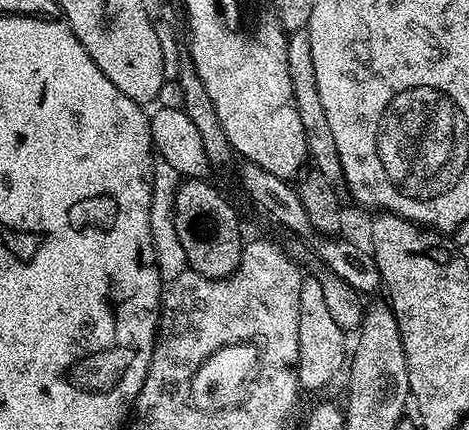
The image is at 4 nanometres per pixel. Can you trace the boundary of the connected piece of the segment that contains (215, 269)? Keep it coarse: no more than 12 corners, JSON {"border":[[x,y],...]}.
{"border":[[184,179],[173,226],[186,265],[209,279],[237,270],[244,239],[208,179]]}

